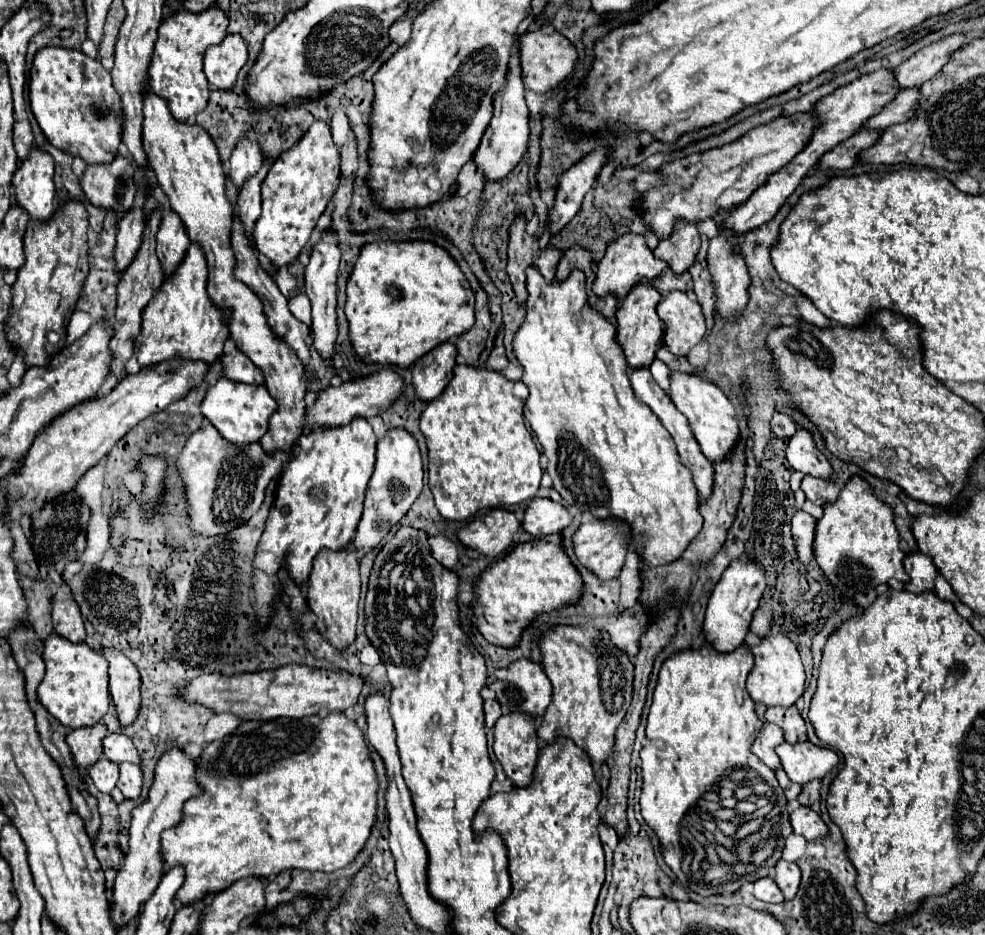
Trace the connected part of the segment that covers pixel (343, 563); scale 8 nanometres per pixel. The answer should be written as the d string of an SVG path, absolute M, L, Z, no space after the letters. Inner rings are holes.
M352 544L340 552L320 552L314 560L314 568L308 578L308 606L316 614L318 632L336 648L346 648L356 638L356 618L358 618L358 598L360 598L360 576L358 576L358 556L352 552Z

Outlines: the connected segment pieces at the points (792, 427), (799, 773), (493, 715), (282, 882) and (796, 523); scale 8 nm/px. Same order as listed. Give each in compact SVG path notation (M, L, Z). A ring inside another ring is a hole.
M774 412L770 426L778 438L790 438L796 432L796 422L784 412Z
M784 742L776 748L776 752L782 760L788 778L800 786L816 778L824 778L838 764L838 754L834 750L818 748L812 742Z
M488 698L484 700L484 712L486 712L486 726L492 728L496 724L496 720L502 716L502 708L500 702L496 698Z
M280 872L280 876L276 876L276 878L272 878L272 880L268 882L266 892L284 890L284 888L288 888L288 884L290 884L290 872Z
M798 510L792 518L792 536L796 544L796 552L802 564L810 564L814 560L814 526L816 518Z

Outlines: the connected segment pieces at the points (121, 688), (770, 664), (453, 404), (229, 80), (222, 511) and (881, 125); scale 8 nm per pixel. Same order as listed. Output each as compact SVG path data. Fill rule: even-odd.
M116 648L100 650L108 660L110 668L110 694L122 726L134 724L140 712L140 674L136 666Z
M770 634L758 646L752 646L752 652L754 652L754 668L746 680L746 688L752 700L768 708L770 706L784 706L784 708L792 706L804 694L804 682L806 682L804 666L802 666L802 660L800 660L800 654L794 642L784 634L778 634L778 636Z
M458 364L454 368L454 376L450 380L450 384L446 386L446 390L432 402L428 402L426 410L422 412L420 416L420 430L424 432L426 436L426 442L428 442L428 472L430 472L430 490L434 494L434 500L436 500L436 508L440 510L440 514L446 518L446 520L468 520L472 518L476 512L480 510L486 510L486 508L494 508L494 506L510 506L510 504L520 504L520 502L526 502L526 500L532 500L536 494L538 494L538 488L540 488L540 476L542 476L542 468L540 468L540 452L532 440L532 434L526 430L526 424L524 424L524 414L522 414L522 408L524 408L524 400L528 398L528 386L524 382L512 382L512 380L506 380L502 374L494 372L494 370L484 370L484 368L472 368L472 366L466 366L466 364Z
M228 34L220 44L204 54L204 74L214 88L228 90L236 84L240 68L246 64L248 52L240 34Z
M206 422L186 440L186 446L178 456L178 468L182 472L190 504L188 512L192 528L204 536L212 536L226 534L244 524L260 508L264 500L264 488L282 472L282 464L290 456L292 454L284 452L266 456L258 442L248 444L248 448L228 444L228 440L224 440L220 432Z
M918 88L900 90L900 94L892 102L888 102L876 116L868 118L868 122L864 122L860 130L886 130L892 124L908 120L918 110L918 98Z

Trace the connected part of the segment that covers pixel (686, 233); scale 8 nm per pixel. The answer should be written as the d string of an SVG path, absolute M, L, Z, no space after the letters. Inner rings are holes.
M676 220L672 236L660 240L654 254L666 260L668 266L676 274L680 274L692 266L698 248L700 248L700 236L696 224L686 220Z

